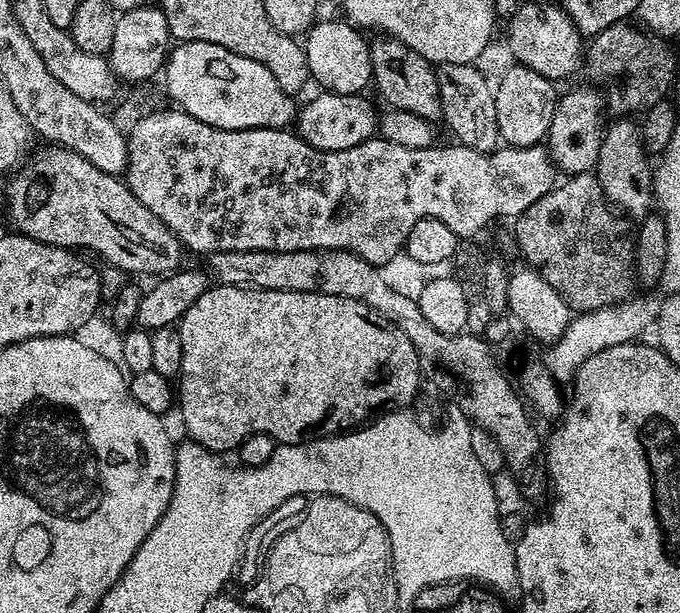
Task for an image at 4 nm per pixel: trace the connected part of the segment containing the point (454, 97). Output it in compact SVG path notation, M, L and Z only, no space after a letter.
M444 64L437 71L441 117L447 122L455 141L479 152L499 147L496 95L487 76L470 64Z

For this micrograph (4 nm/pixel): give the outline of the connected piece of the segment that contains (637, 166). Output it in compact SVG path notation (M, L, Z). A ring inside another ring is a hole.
M616 118L605 127L602 146L598 150L598 162L594 175L602 186L609 204L623 215L639 222L654 208L654 164L650 153L644 149L640 137L640 125L632 118Z

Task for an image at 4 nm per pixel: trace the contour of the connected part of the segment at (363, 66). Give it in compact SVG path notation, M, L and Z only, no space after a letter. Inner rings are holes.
M343 18L337 20L317 19L316 23L308 29L302 40L302 47L306 54L308 63L308 74L313 81L321 85L321 89L329 92L337 92L343 96L354 96L365 91L364 87L373 83L372 79L372 50L369 41L364 41L365 33L357 28L355 24L349 24Z

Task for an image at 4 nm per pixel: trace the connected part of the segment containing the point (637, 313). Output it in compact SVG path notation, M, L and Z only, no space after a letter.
M644 292L644 295L630 296L628 299L612 305L609 308L599 308L596 311L584 312L575 315L568 324L567 330L563 332L560 340L555 341L546 355L546 362L555 379L562 384L571 383L575 379L577 370L586 359L610 346L633 343L642 332L646 331L659 321L663 295L658 292Z

